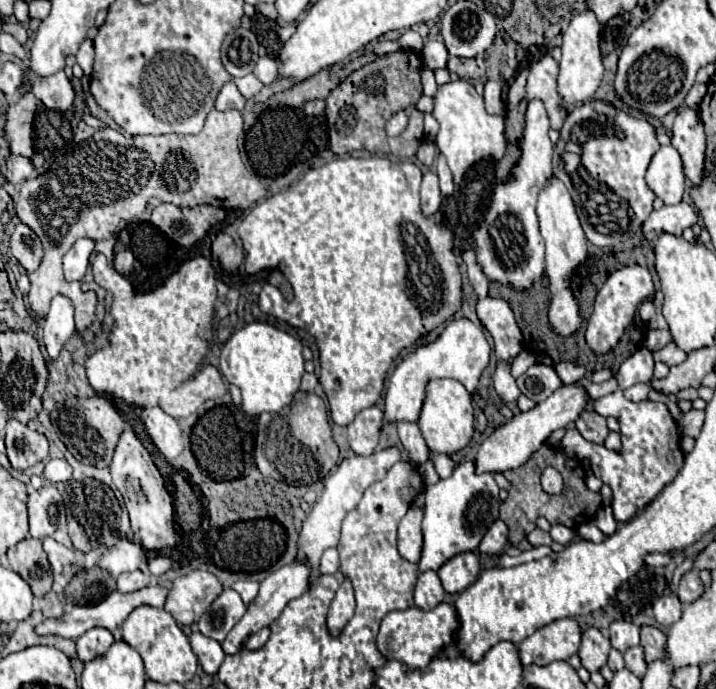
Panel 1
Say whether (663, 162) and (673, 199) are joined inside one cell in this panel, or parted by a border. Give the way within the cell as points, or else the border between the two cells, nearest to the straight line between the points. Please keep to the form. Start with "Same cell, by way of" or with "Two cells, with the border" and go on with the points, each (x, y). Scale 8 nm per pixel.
Same cell, by way of (674, 178)

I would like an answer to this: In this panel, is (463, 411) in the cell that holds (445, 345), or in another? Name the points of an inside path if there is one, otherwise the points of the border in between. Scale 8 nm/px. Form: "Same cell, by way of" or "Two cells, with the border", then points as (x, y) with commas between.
Two cells, with the border (418, 423), (424, 400), (426, 400), (426, 390), (431, 381), (439, 379), (459, 381), (469, 393), (474, 395)

